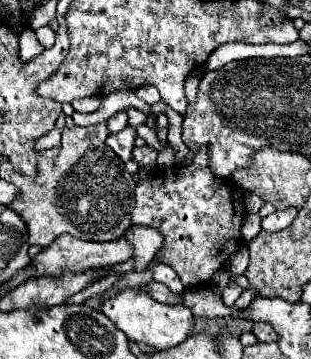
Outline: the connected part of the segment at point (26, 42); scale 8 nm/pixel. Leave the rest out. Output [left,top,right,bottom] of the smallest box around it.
[19,30,45,62]

